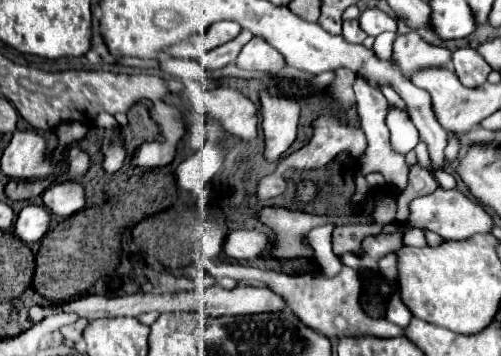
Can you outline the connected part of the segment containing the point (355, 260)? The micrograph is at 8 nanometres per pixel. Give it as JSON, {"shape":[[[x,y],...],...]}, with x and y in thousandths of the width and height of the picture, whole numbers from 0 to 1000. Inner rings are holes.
{"shape":[[[788,646],[784,657],[749,657],[749,663],[733,663],[725,674],[725,702],[721,713],[685,713],[681,736],[713,764],[721,758],[752,758],[752,736],[756,725],[764,725],[776,708],[796,702],[804,669],[804,646]]]}

